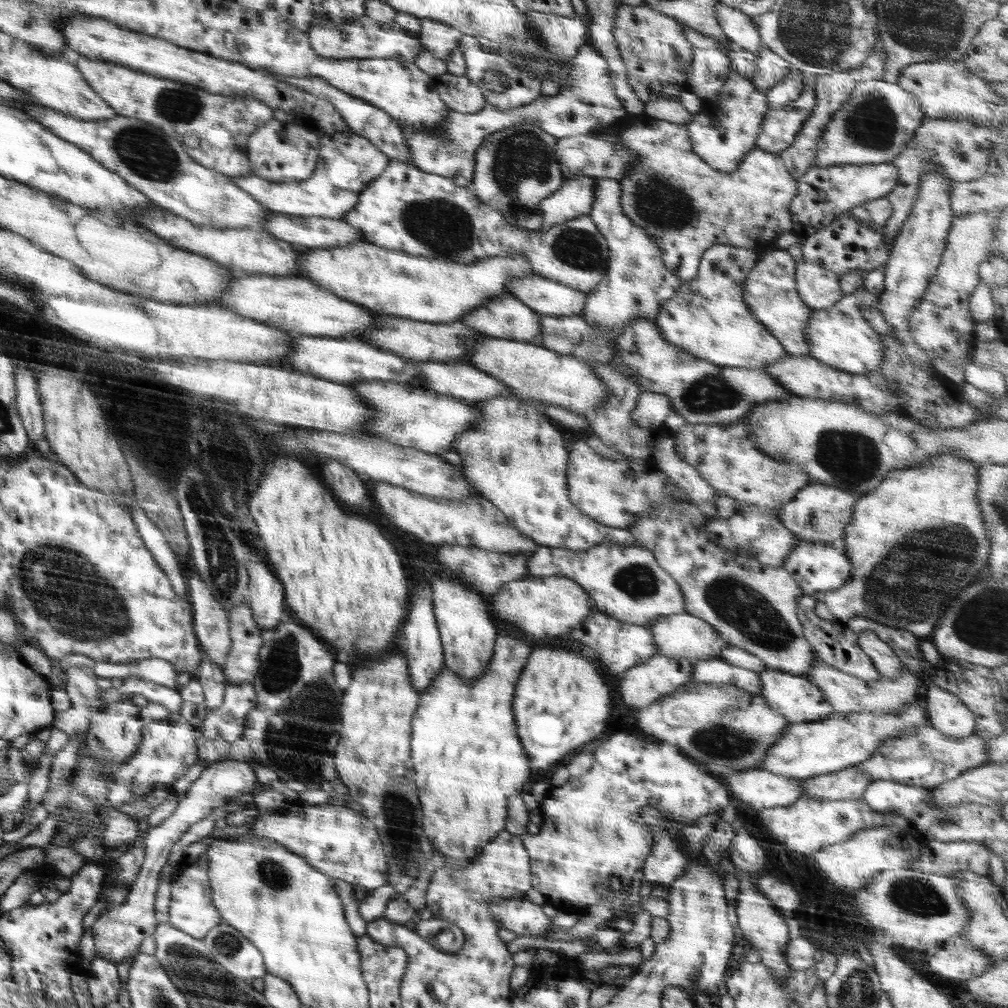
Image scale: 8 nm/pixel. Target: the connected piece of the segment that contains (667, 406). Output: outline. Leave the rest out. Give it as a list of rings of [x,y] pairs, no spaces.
[[[644,391],[638,396],[638,404],[632,412],[632,421],[644,429],[654,428],[657,431],[670,412],[673,410],[668,395]]]

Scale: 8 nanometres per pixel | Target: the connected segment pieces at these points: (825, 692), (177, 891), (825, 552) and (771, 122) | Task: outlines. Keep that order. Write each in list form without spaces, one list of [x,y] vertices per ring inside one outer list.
[[[819,661],[804,676],[822,689],[822,696],[834,707],[833,714],[853,714],[854,712],[897,714],[904,705],[914,702],[917,698],[918,676],[906,666],[902,666],[902,673],[896,678],[880,676],[878,681],[864,681]]]
[[[201,854],[195,864],[182,864],[180,875],[171,883],[171,902],[169,906],[169,923],[194,938],[203,938],[215,926],[224,922],[212,902],[211,884],[208,876],[207,859]]]
[[[801,542],[792,550],[782,562],[786,571],[794,577],[794,581],[800,585],[803,594],[828,593],[830,590],[838,590],[850,580],[852,576],[852,561],[846,550],[839,543],[806,543]]]
[[[809,76],[800,96],[785,107],[769,110],[762,121],[756,147],[766,152],[779,153],[790,147],[796,133],[812,114],[816,104],[814,77]]]

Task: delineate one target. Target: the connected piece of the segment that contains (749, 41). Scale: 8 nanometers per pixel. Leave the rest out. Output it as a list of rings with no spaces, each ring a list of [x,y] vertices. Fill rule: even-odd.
[[[718,2],[714,9],[716,9],[718,24],[734,46],[739,46],[753,53],[757,53],[763,48],[760,33],[758,33],[751,17],[740,10],[722,4],[722,2]]]

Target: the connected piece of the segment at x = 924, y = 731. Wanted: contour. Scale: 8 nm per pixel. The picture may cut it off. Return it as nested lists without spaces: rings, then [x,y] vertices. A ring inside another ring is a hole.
[[[928,724],[920,725],[910,733],[887,739],[870,759],[859,763],[856,767],[875,780],[894,781],[908,786],[932,789],[954,780],[964,771],[987,764],[989,758],[987,742],[978,735],[949,737]]]

